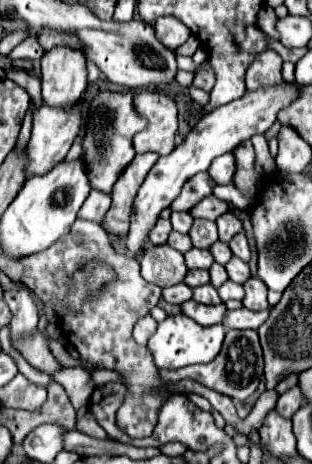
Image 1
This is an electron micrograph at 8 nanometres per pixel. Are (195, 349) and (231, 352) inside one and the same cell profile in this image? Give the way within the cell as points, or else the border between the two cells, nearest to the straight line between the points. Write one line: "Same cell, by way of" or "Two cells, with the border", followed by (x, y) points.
Two cells, with the border (160, 371), (177, 371), (178, 369), (190, 365), (206, 364), (211, 362), (211, 360), (214, 360), (221, 351), (223, 340), (226, 336), (226, 331)

